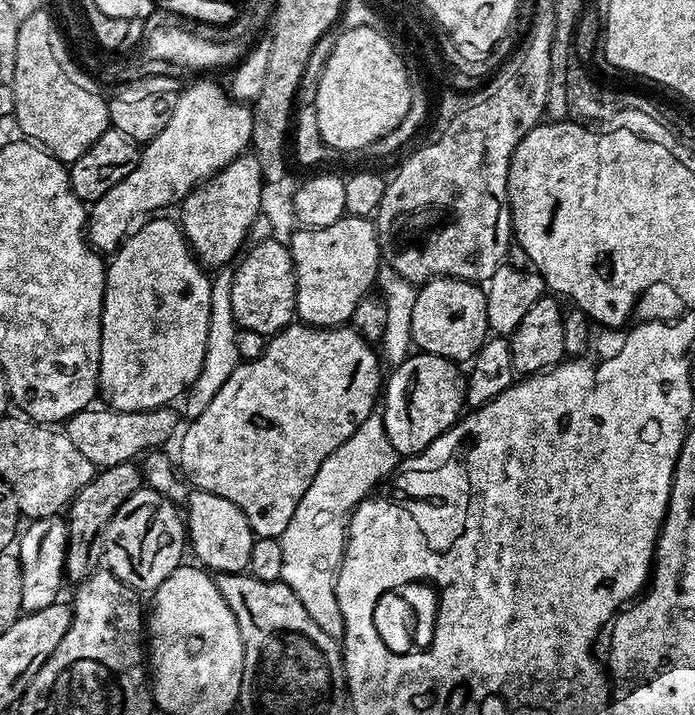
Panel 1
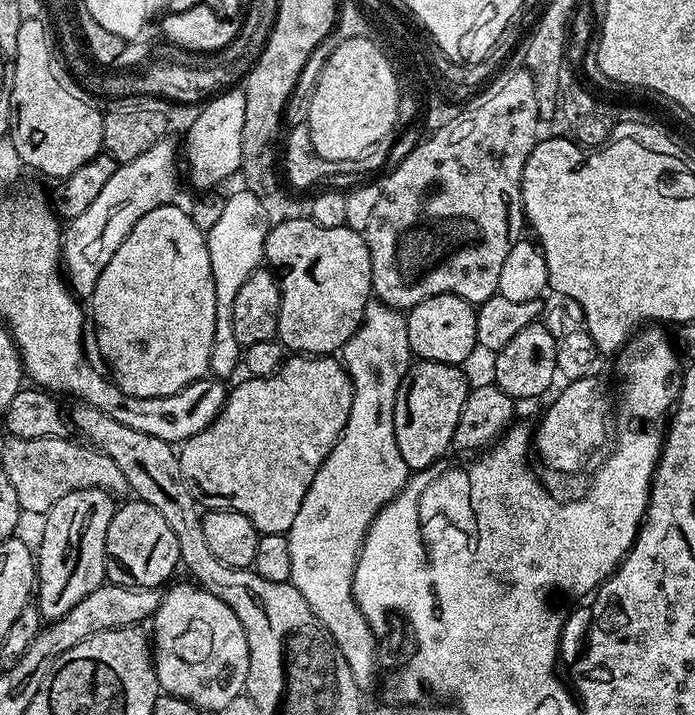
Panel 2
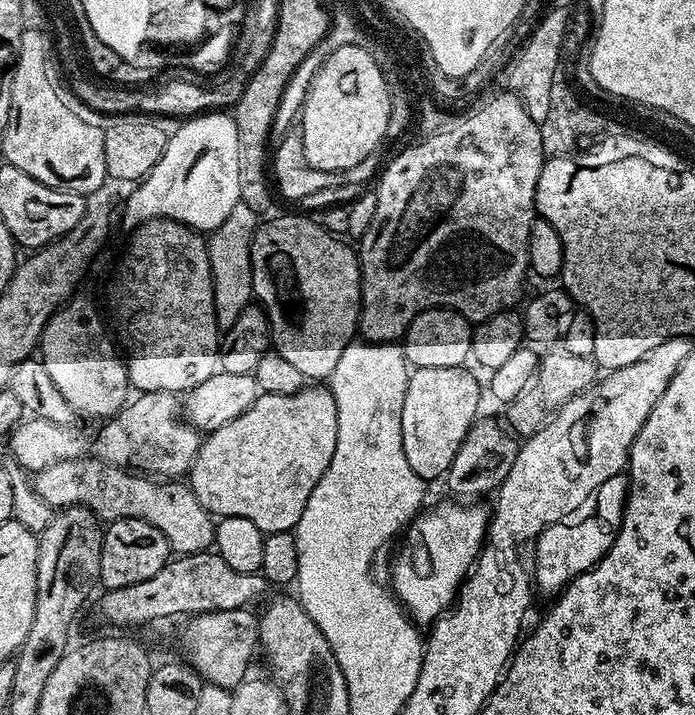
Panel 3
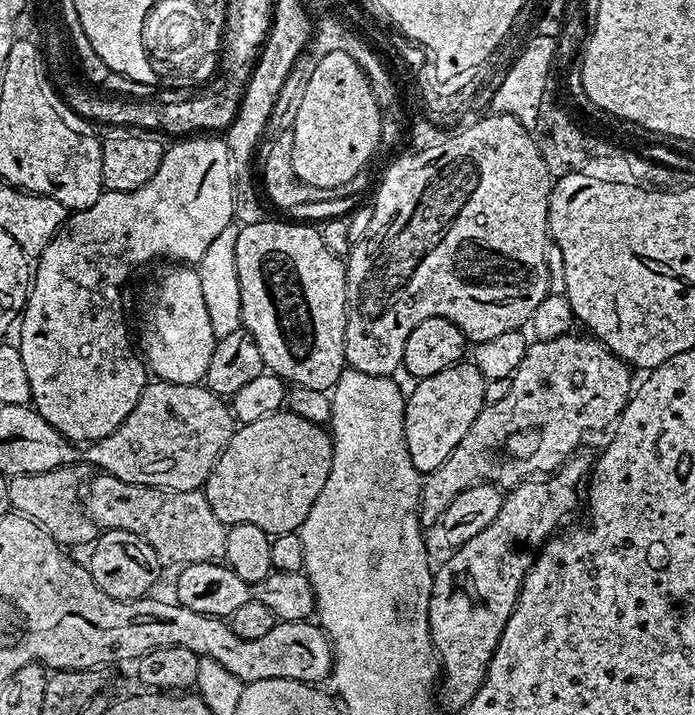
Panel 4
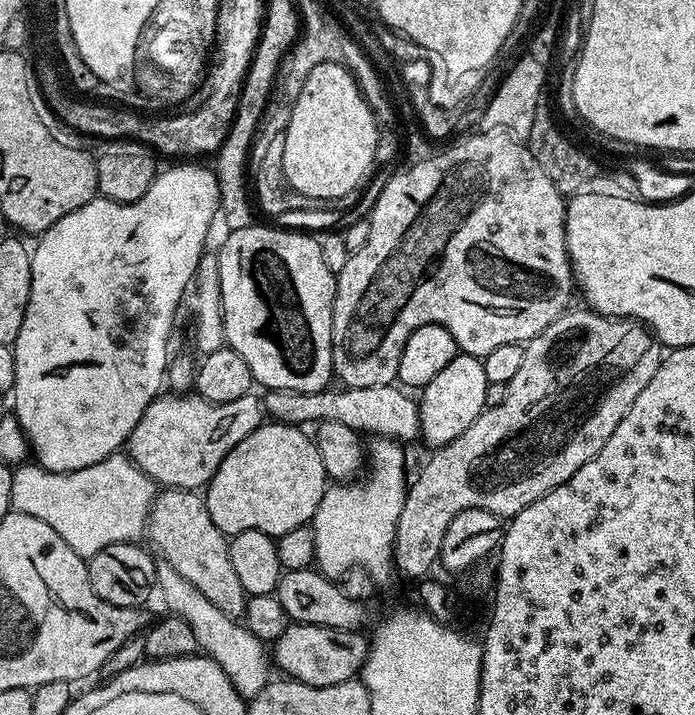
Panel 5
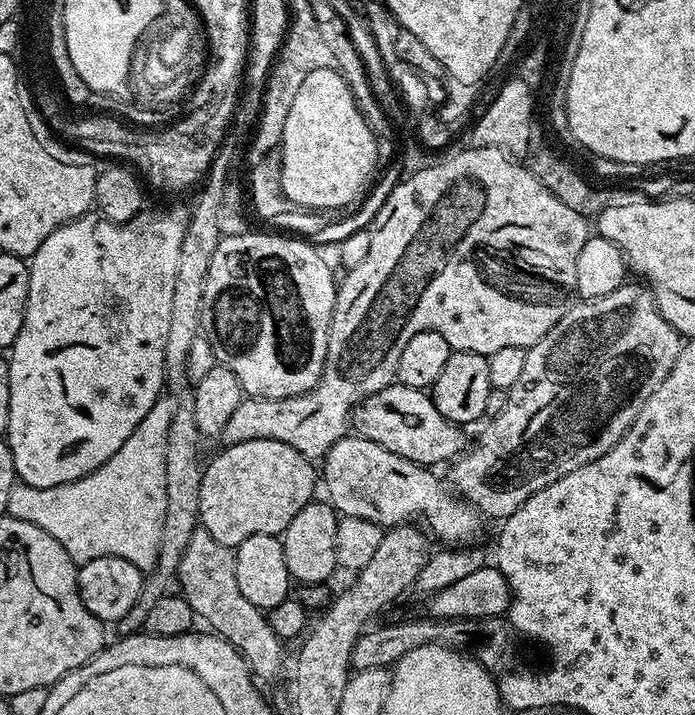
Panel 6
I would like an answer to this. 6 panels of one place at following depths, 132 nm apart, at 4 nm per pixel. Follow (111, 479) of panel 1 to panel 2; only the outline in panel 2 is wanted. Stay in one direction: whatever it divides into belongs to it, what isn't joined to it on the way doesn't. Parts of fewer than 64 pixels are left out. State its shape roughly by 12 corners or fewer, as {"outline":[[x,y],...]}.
{"outline":[[105,488],[74,490],[43,517],[34,603],[70,614],[105,583]]}

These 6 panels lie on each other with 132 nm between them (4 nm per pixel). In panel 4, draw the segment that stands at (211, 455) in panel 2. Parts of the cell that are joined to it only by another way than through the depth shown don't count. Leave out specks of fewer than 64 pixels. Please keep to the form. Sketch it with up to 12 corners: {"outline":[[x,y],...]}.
{"outline":[[281,410],[235,429],[202,491],[226,526],[296,532],[331,435]]}

